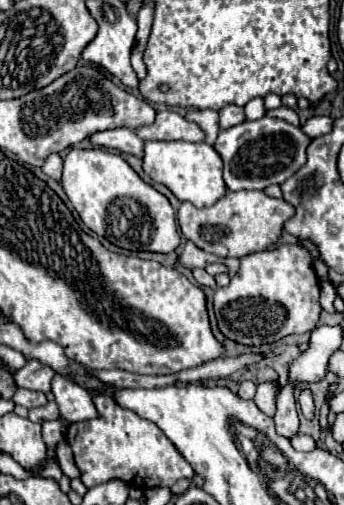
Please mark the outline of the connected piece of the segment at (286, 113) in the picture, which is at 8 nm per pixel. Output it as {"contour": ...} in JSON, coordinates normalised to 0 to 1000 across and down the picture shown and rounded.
{"contour":[[[817,210],[817,214],[805,214],[805,218],[788,218],[788,222],[782,222],[782,230],[799,230],[799,234],[823,234],[823,238],[840,238],[852,250],[875,253],[869,230],[858,226],[858,218],[846,218],[846,214],[834,214],[834,210]]]}

